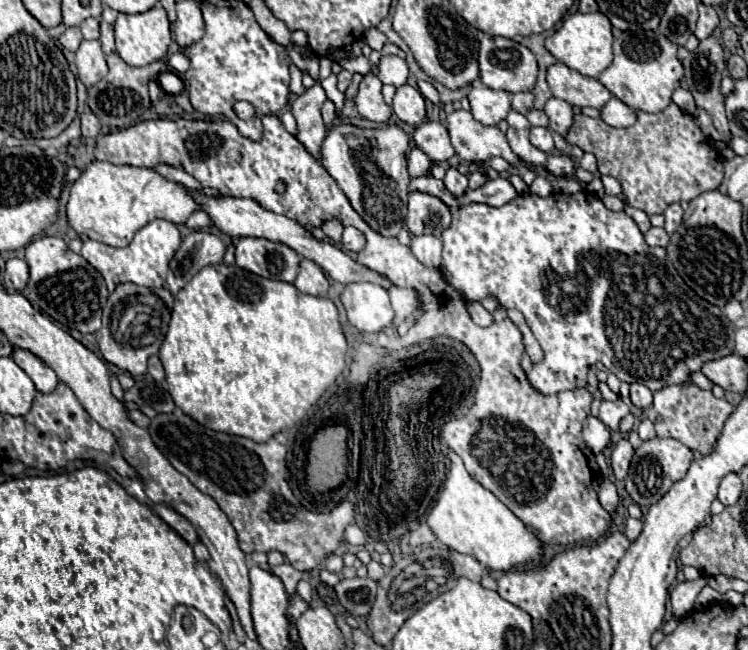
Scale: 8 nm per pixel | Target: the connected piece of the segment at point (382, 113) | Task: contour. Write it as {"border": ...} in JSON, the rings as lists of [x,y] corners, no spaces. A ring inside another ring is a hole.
{"border":[[[368,73],[368,75],[364,75],[358,95],[354,99],[360,115],[378,125],[388,123],[388,119],[392,115],[392,109],[384,103],[380,89],[382,89],[382,81],[378,77],[374,77],[372,73]]]}

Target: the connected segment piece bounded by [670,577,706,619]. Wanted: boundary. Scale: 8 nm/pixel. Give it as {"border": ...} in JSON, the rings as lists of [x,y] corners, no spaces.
{"border":[[[700,577],[696,581],[682,581],[670,589],[670,601],[672,601],[672,611],[674,611],[676,619],[680,619],[692,611],[694,601],[696,601],[698,593],[704,589],[704,585],[706,585],[706,579]]]}

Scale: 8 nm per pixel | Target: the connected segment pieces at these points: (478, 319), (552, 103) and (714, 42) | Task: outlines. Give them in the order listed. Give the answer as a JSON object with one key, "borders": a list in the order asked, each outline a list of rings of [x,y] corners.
{"borders":[[[[470,301],[470,303],[466,303],[466,309],[468,309],[468,313],[470,313],[470,317],[472,317],[472,321],[476,323],[476,325],[480,325],[480,327],[488,327],[488,325],[492,325],[492,315],[482,307],[482,303],[478,303],[478,301]]],[[[548,99],[546,107],[544,107],[546,115],[550,117],[550,127],[554,133],[558,133],[560,137],[566,137],[568,129],[572,127],[574,123],[574,111],[572,111],[572,105],[568,105],[566,101],[560,101],[560,99]]],[[[716,37],[704,39],[704,41],[700,41],[698,49],[694,49],[694,51],[680,49],[680,61],[684,65],[684,79],[688,83],[690,93],[694,95],[696,107],[708,111],[714,125],[716,125],[716,129],[728,139],[730,137],[728,119],[726,119],[726,111],[724,111],[724,97],[720,95],[720,79],[722,79],[722,75],[726,71],[726,59],[724,59],[724,51],[722,51],[718,39]]]]}

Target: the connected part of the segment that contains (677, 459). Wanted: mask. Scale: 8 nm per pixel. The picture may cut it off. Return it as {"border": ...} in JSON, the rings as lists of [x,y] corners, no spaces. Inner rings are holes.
{"border":[[[654,437],[652,441],[642,443],[634,451],[630,471],[626,477],[626,491],[640,507],[650,507],[650,505],[658,503],[668,493],[672,483],[680,481],[688,473],[688,467],[692,461],[694,461],[694,453],[684,443],[680,443],[676,439]]]}

